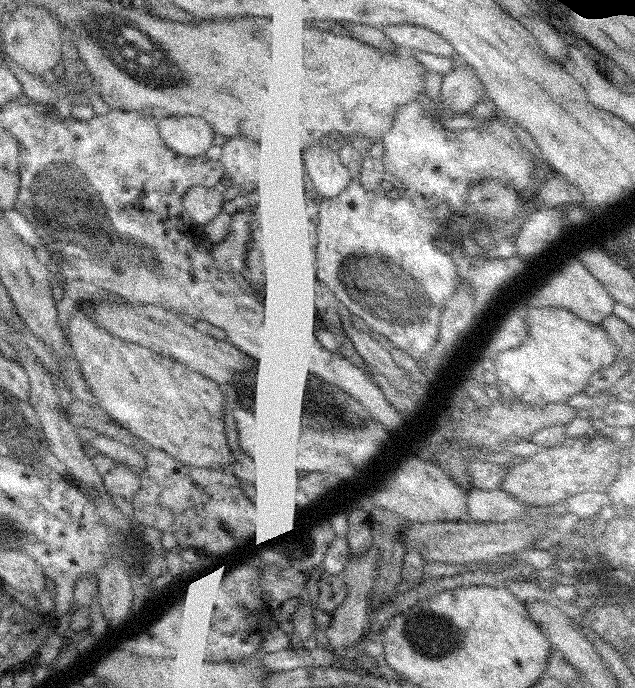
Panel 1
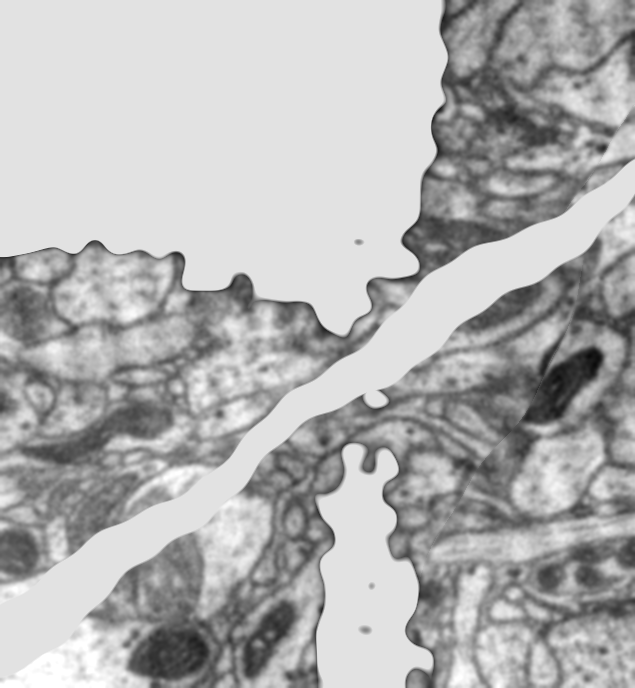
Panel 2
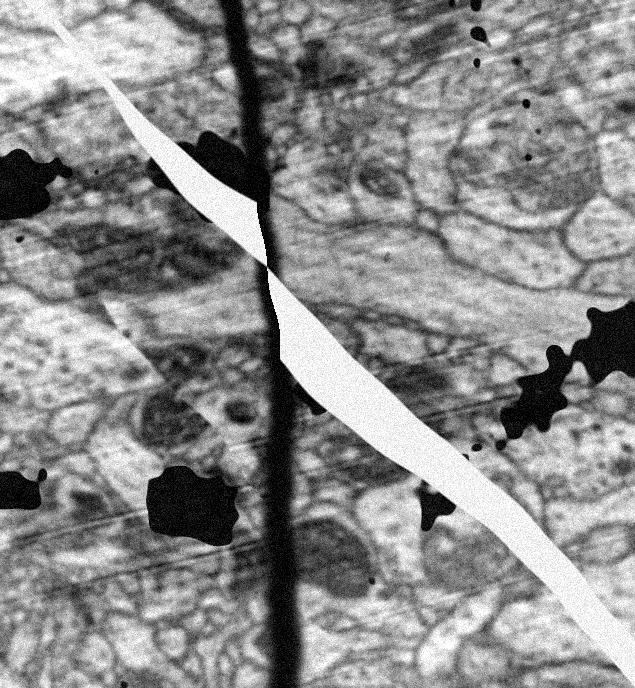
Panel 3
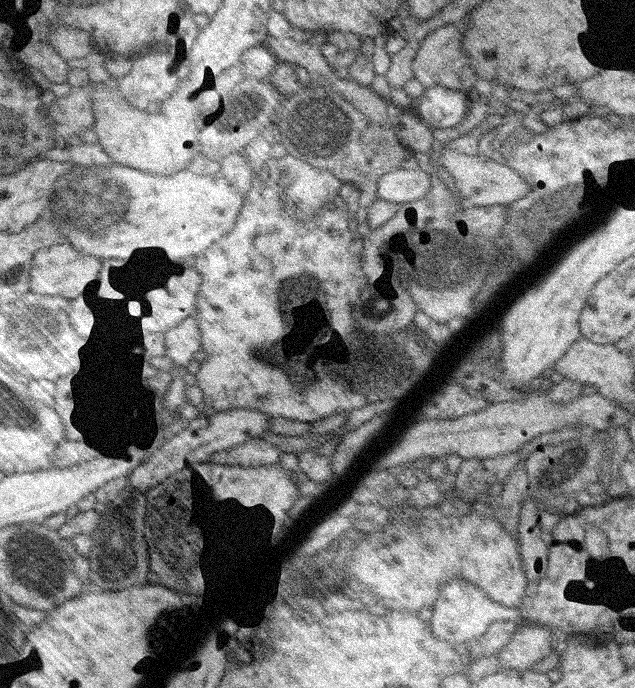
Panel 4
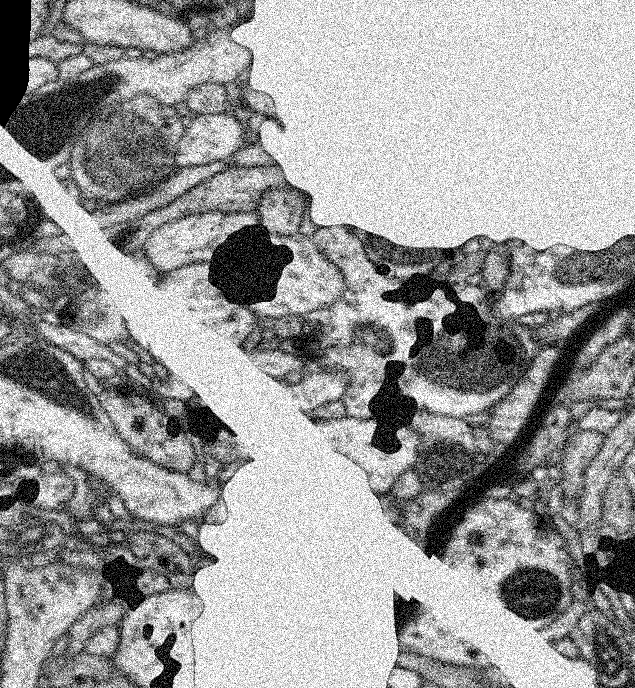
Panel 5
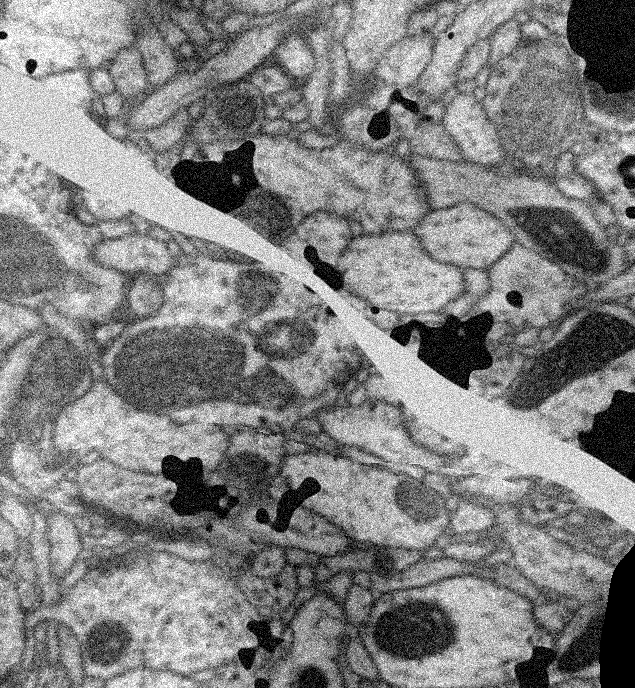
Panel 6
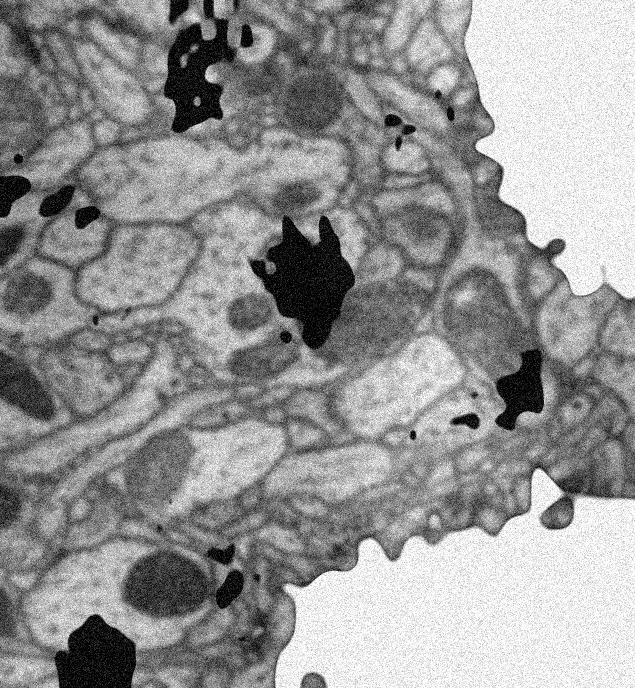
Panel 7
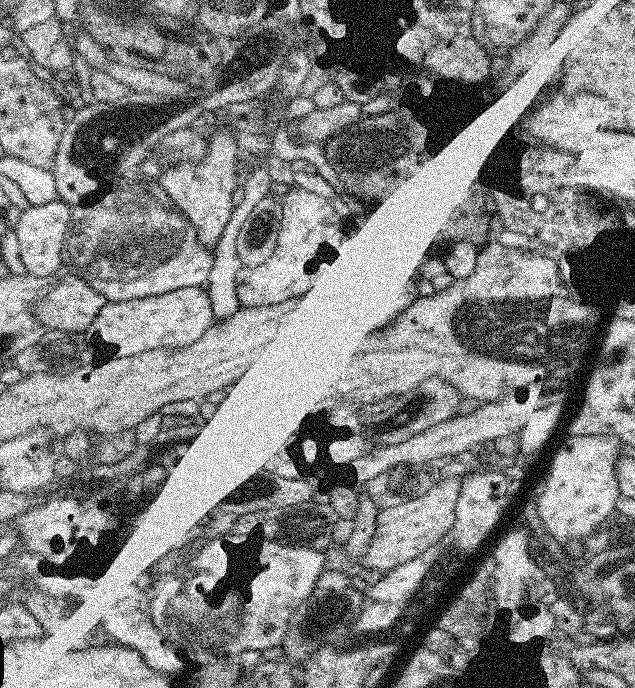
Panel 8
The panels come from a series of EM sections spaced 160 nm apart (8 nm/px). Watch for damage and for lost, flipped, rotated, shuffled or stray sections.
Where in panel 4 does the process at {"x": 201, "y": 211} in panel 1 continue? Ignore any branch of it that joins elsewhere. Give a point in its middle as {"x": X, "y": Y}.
{"x": 397, "y": 186}

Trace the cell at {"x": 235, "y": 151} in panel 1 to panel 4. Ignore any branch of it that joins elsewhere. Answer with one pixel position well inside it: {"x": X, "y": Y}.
{"x": 441, "y": 61}

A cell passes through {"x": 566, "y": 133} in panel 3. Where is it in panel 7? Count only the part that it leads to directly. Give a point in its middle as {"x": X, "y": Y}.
{"x": 169, "y": 178}

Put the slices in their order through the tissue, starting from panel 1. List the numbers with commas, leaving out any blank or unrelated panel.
1, 5, 6, 7, 4, 2, 8, 3

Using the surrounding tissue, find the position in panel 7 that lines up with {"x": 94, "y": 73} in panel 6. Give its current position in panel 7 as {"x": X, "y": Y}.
{"x": 458, "y": 67}

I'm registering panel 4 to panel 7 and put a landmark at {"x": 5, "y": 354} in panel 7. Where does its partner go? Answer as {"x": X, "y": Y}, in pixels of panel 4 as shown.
{"x": 12, "y": 387}

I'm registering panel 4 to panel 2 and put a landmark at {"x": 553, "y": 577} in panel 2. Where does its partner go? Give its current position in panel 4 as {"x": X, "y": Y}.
{"x": 538, "y": 469}

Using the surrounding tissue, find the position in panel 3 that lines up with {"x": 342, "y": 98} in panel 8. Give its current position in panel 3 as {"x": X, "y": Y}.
{"x": 281, "y": 43}

